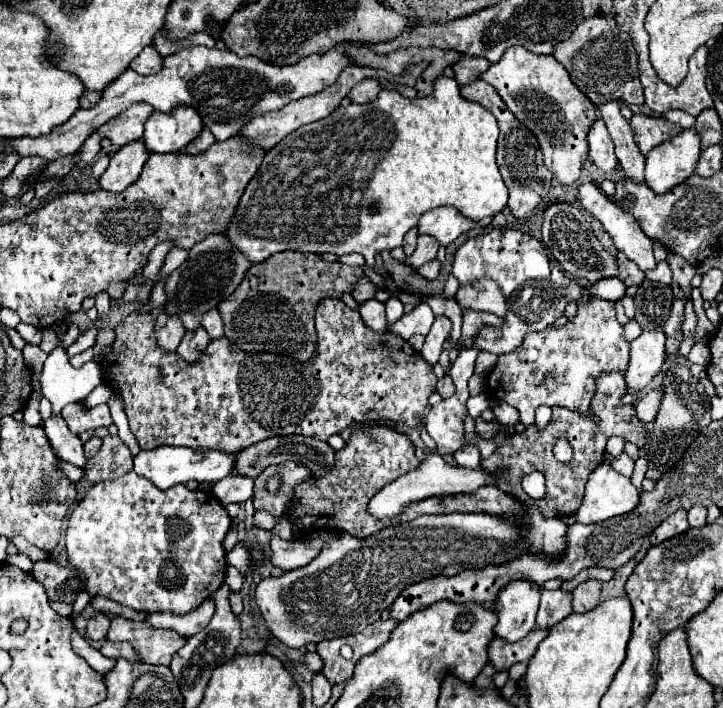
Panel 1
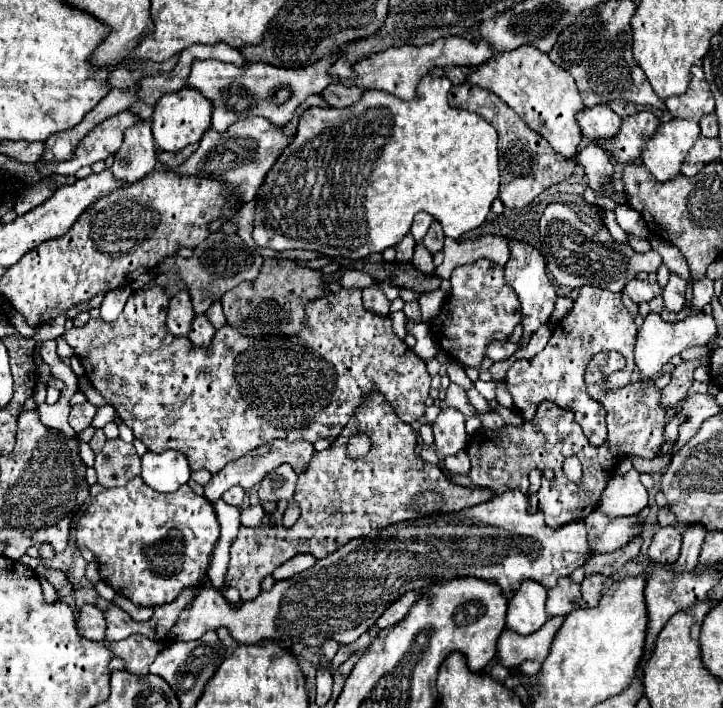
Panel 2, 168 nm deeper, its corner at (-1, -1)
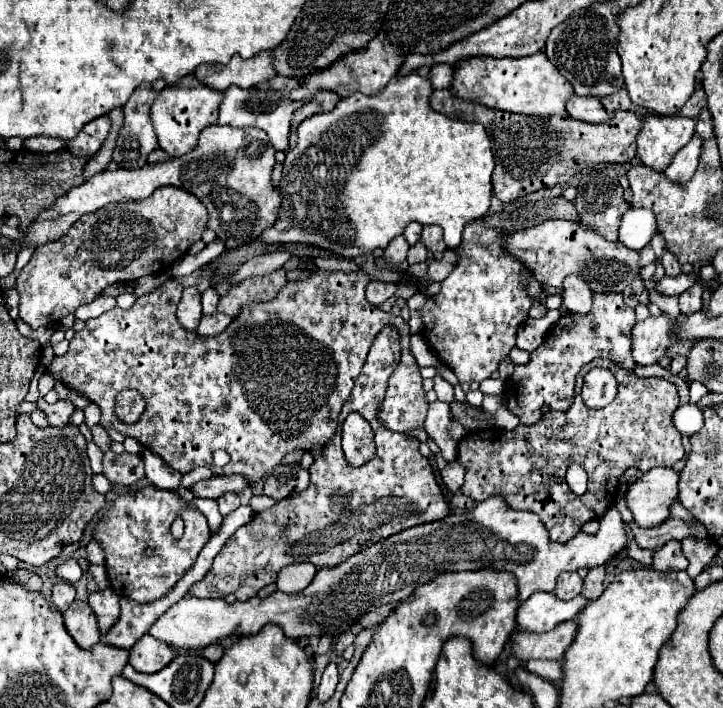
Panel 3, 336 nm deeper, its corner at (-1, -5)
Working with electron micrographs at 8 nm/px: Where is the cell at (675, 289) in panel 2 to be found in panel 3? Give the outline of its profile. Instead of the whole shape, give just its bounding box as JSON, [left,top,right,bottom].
[662,252,680,276]

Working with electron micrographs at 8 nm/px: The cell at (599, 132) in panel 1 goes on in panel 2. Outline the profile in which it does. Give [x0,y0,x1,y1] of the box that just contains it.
[578,104,622,140]

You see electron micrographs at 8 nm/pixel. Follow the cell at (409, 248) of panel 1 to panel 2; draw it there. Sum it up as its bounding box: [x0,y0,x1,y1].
[396,234,414,262]

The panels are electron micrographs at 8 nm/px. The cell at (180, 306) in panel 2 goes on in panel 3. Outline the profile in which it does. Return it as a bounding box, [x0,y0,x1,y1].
[178,288,202,332]

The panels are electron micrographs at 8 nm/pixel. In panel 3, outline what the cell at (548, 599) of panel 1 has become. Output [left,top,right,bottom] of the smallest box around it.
[554,572,582,602]

